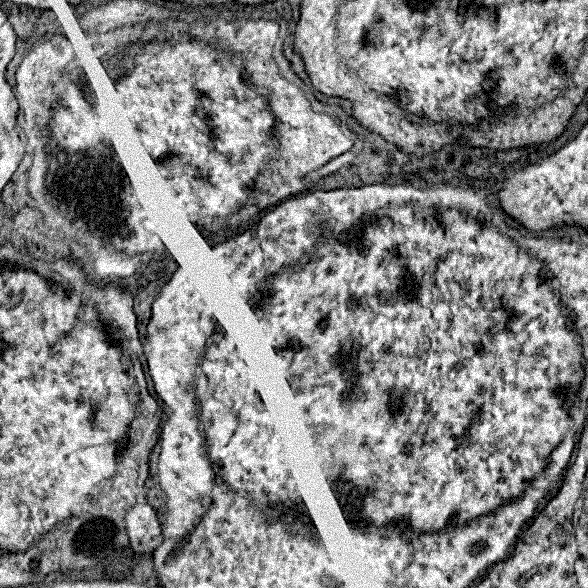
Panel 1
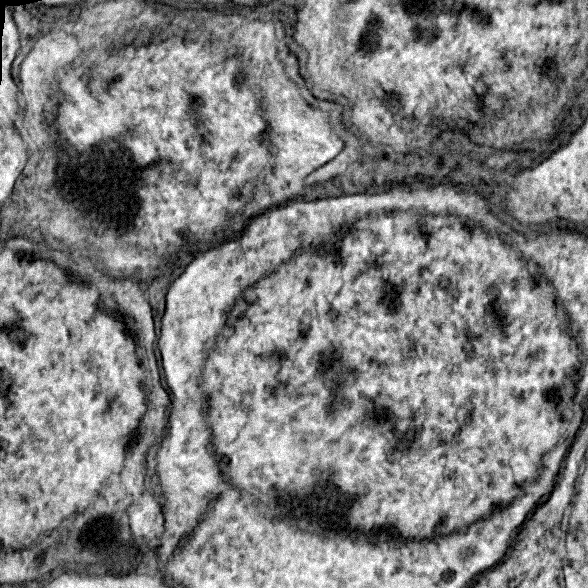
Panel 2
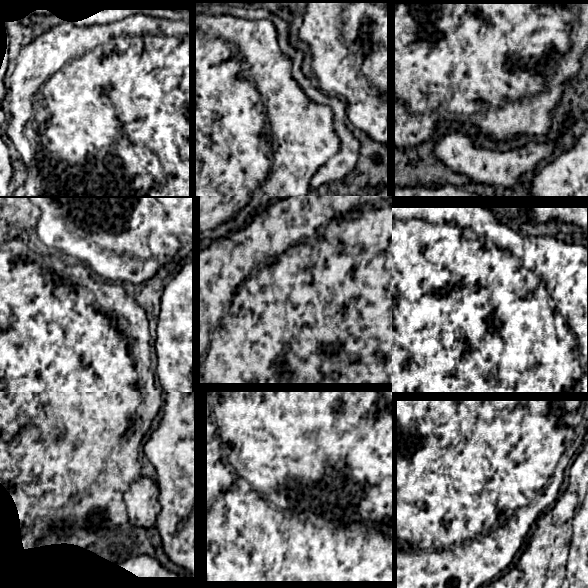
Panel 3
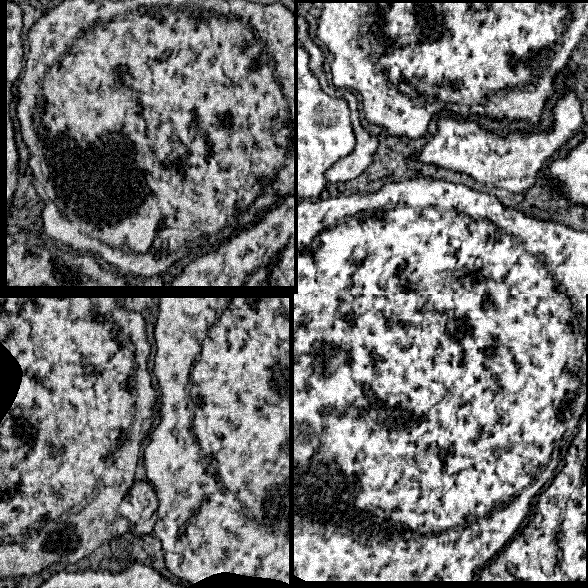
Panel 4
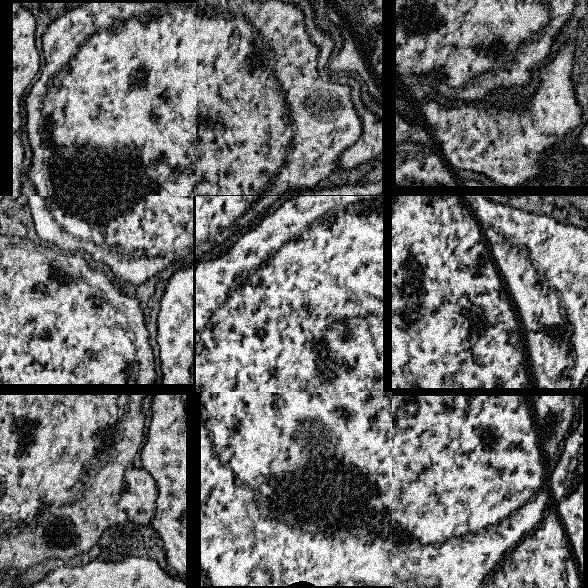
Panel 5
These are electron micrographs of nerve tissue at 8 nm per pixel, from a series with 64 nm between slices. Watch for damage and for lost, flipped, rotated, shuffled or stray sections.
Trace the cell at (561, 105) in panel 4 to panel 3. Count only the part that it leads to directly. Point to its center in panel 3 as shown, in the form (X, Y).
(502, 169)

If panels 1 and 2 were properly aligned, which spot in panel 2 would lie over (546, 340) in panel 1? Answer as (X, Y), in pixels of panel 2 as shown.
(540, 343)

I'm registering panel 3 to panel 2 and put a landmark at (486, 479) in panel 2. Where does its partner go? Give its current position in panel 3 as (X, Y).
(490, 488)

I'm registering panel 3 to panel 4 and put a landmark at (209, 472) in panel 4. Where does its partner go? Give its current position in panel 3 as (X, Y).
(225, 460)

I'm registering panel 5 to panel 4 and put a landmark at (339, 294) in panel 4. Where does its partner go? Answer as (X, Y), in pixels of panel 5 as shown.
(341, 298)

